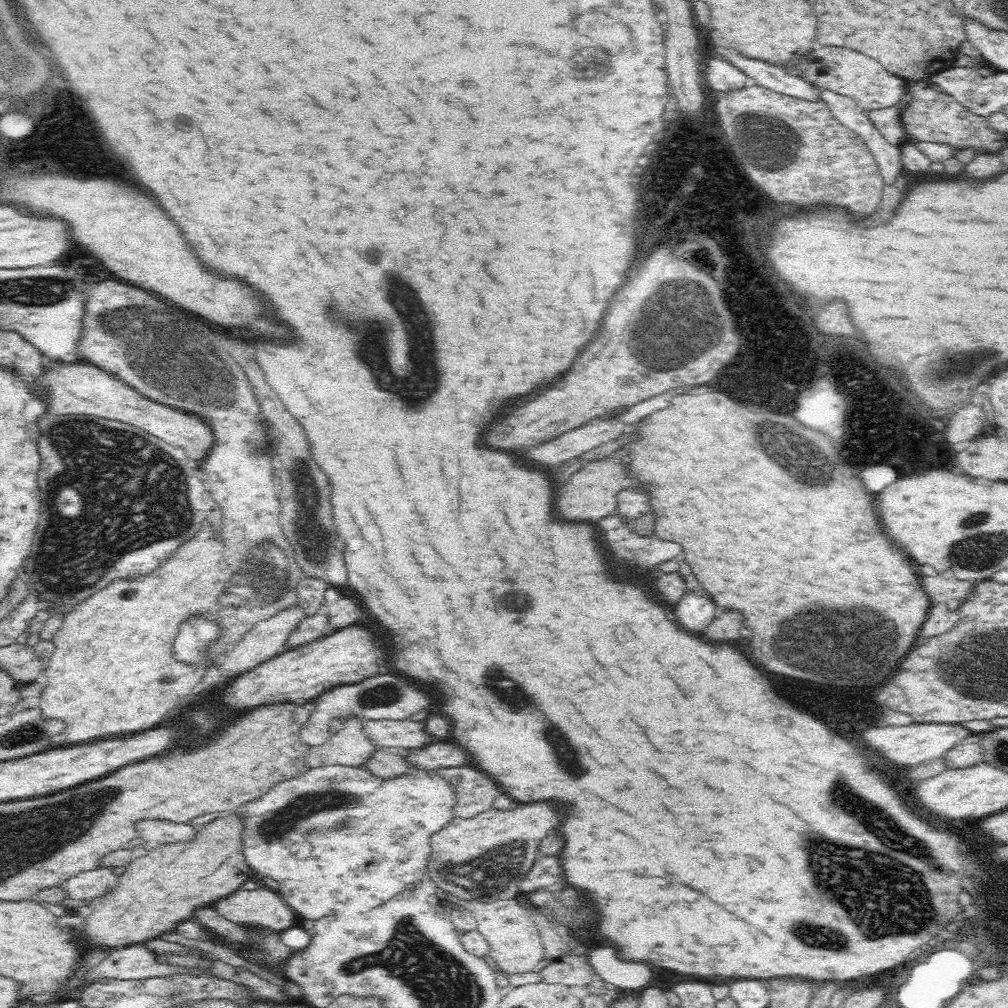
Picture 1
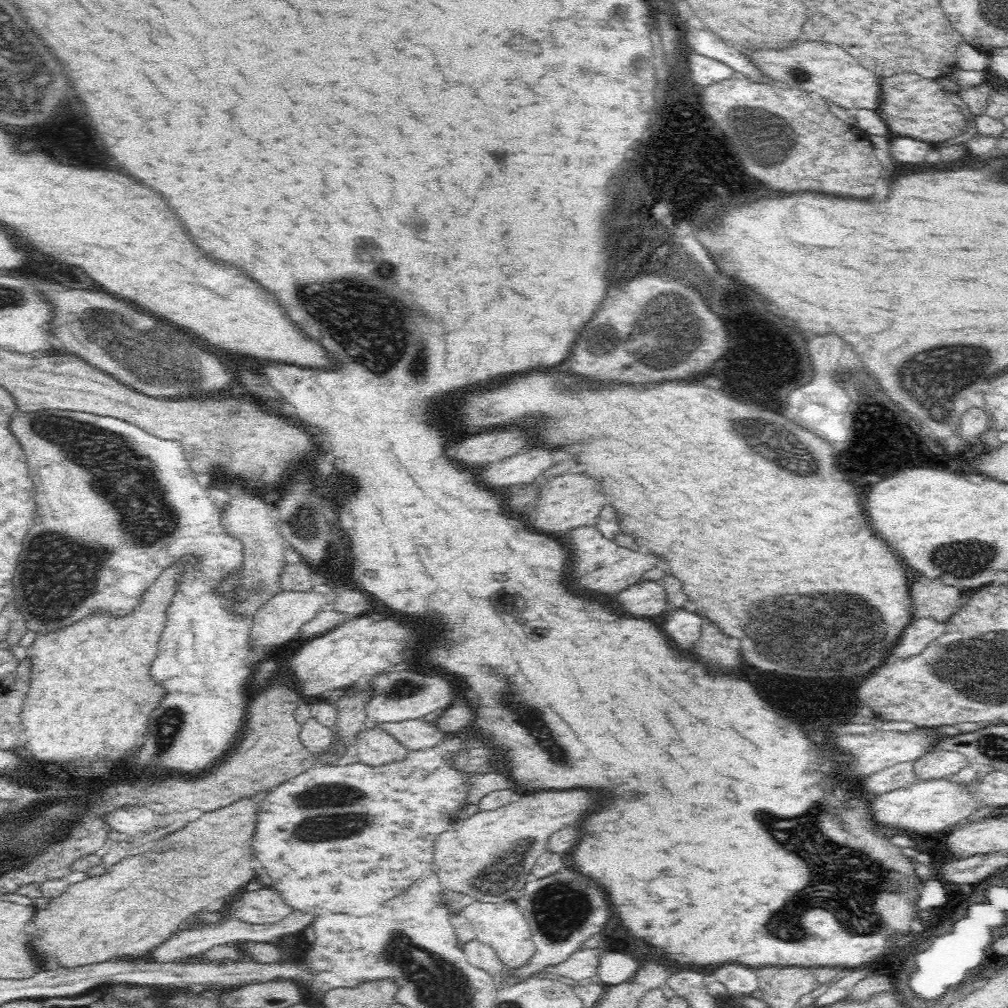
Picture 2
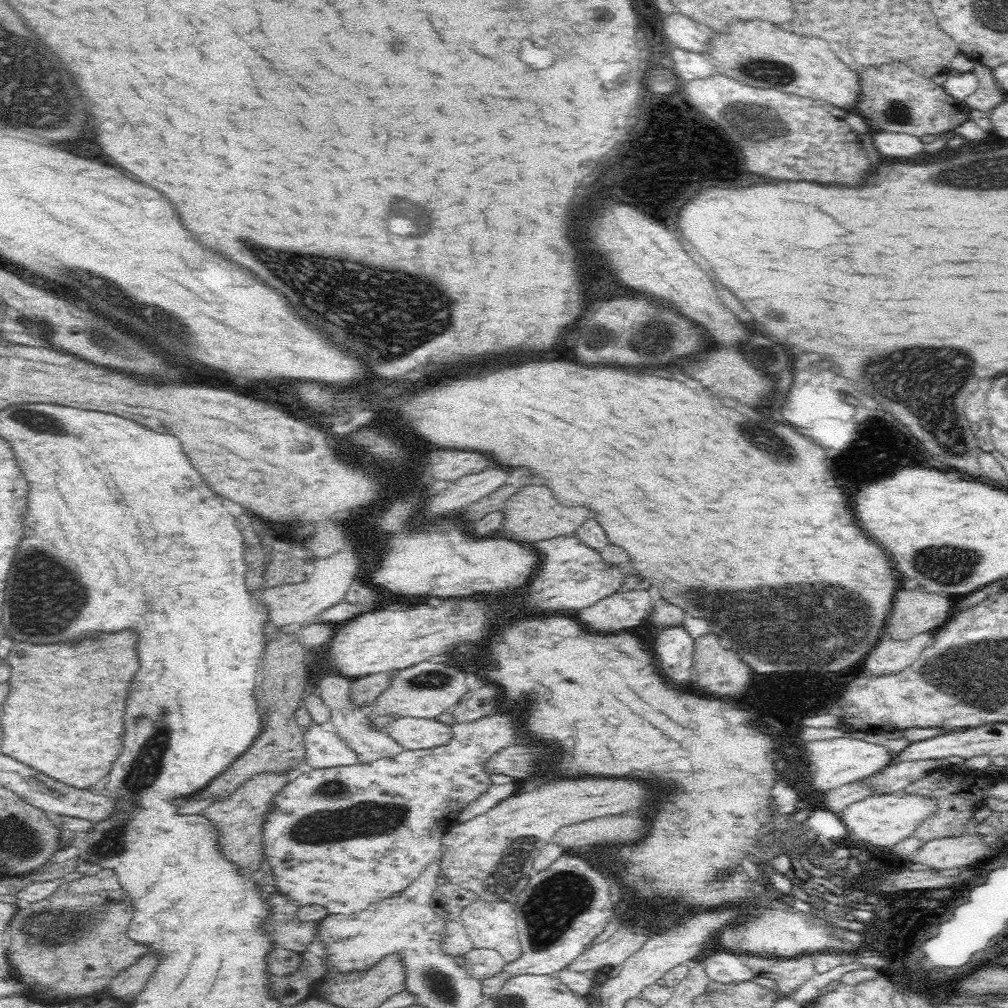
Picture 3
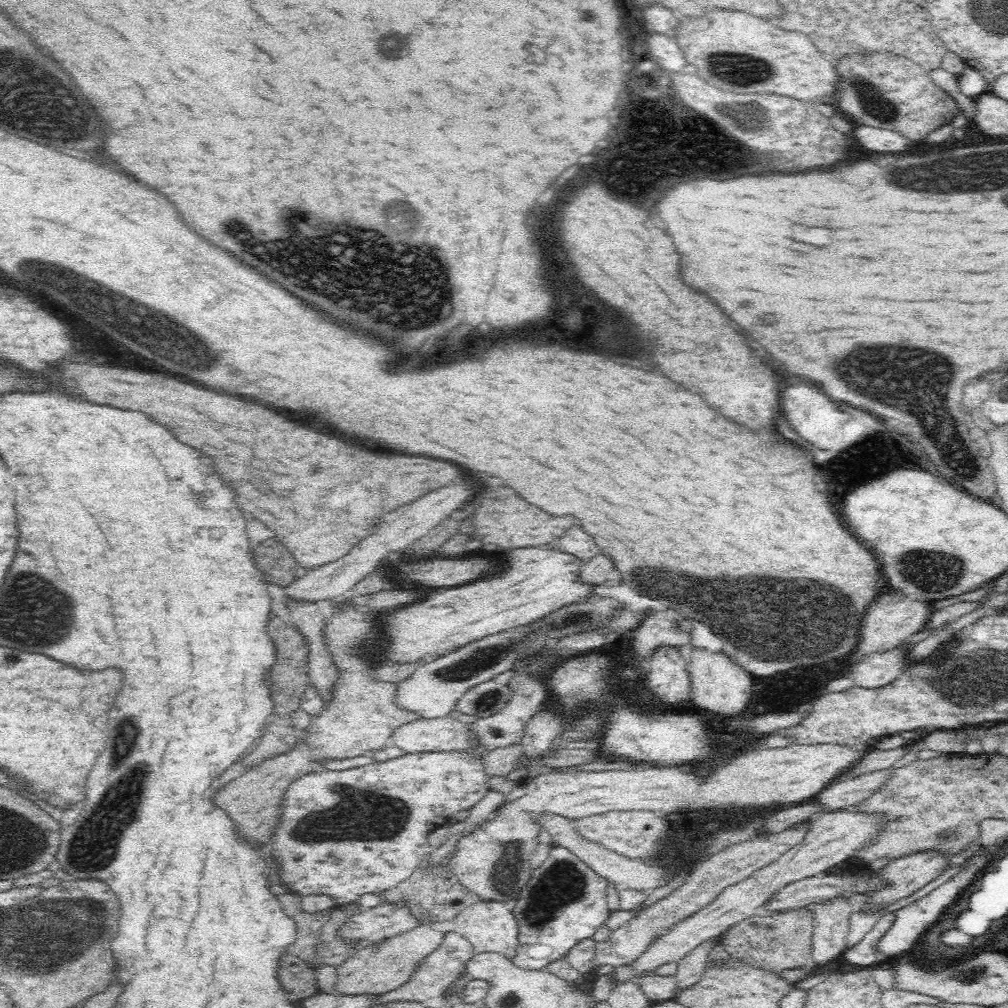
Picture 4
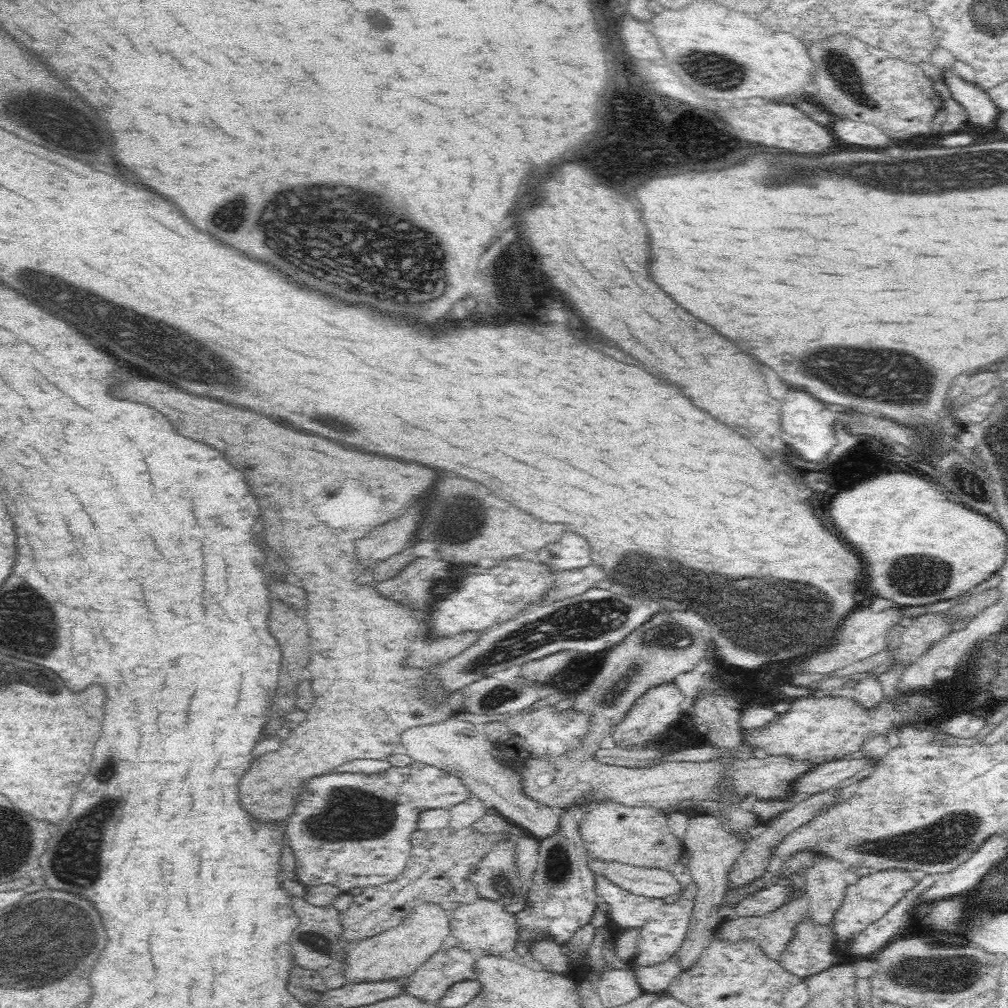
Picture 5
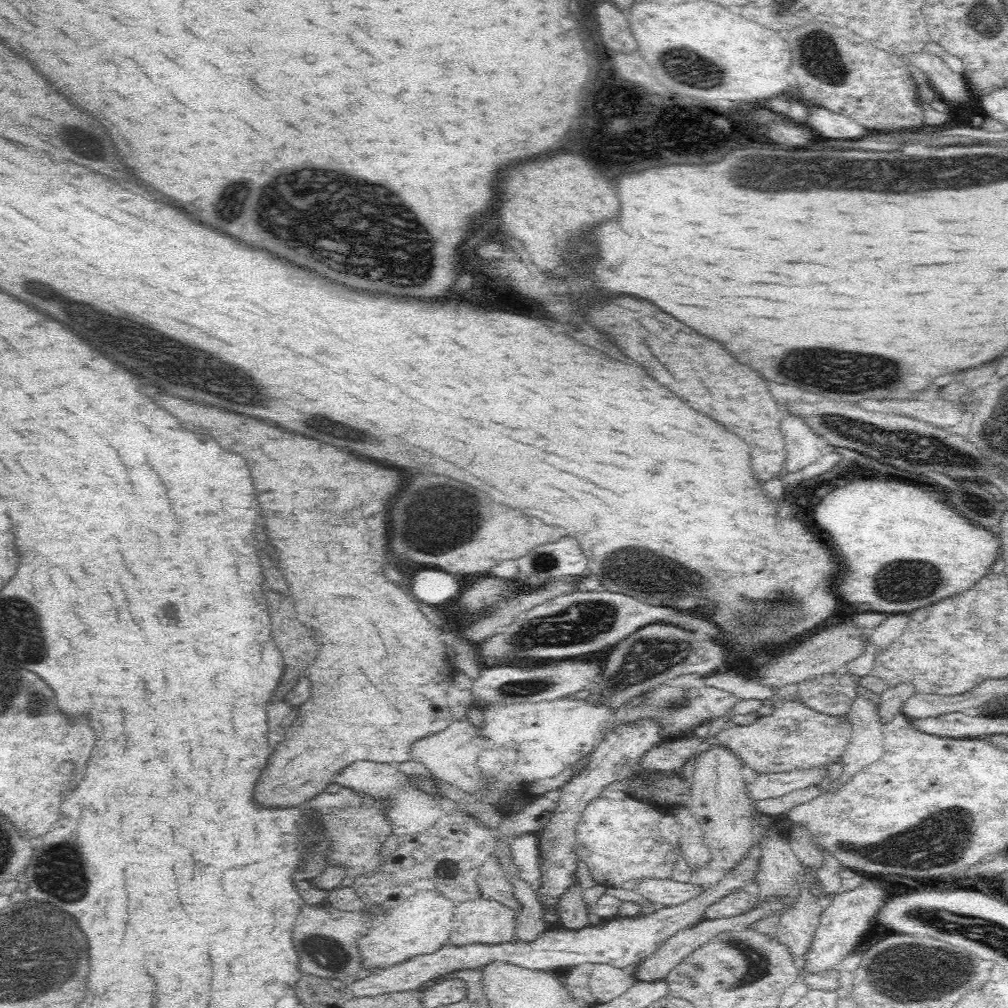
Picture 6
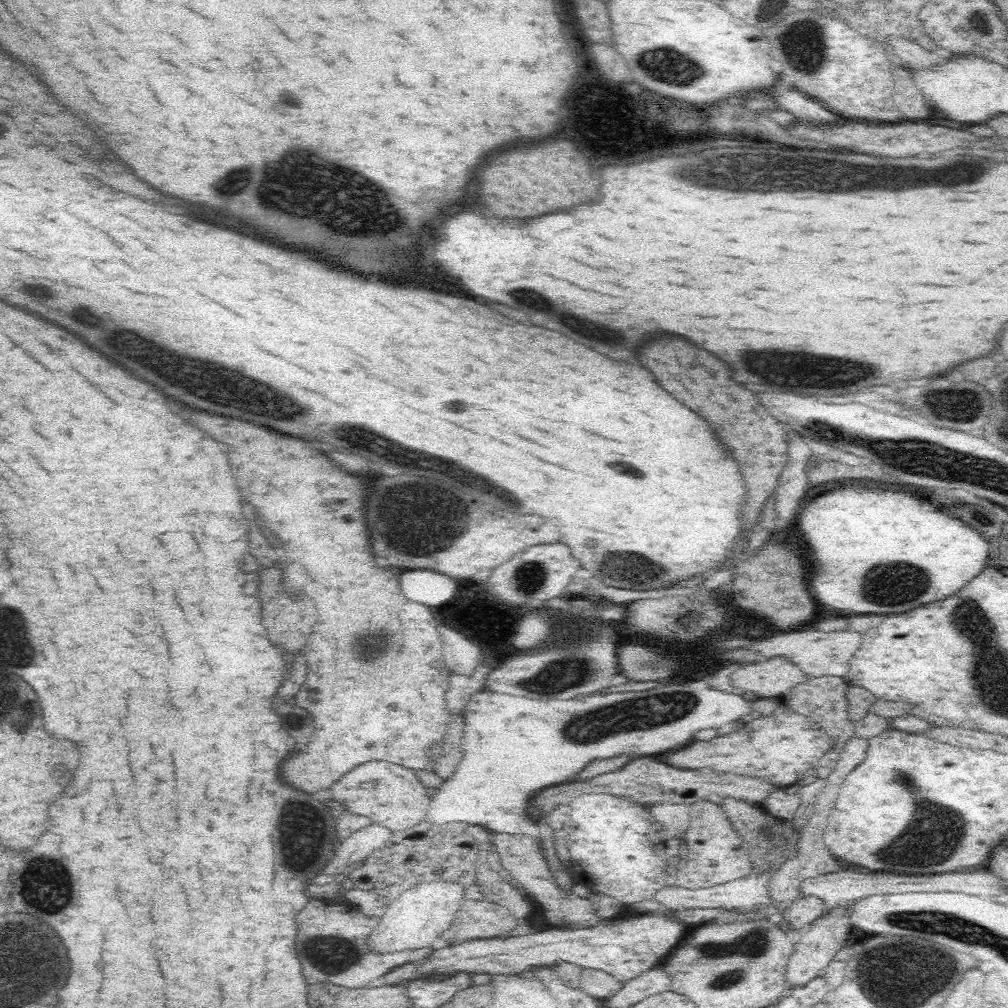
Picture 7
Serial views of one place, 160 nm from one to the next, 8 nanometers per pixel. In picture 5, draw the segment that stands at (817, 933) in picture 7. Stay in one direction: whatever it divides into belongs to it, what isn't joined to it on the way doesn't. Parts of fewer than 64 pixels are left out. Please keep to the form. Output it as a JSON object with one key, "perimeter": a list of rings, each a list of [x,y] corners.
{"perimeter":[[[880,870],[860,877],[856,884],[847,885],[843,903],[834,911],[828,924],[832,930],[832,951],[844,957],[854,938],[870,924],[880,920],[916,883],[907,870]]]}

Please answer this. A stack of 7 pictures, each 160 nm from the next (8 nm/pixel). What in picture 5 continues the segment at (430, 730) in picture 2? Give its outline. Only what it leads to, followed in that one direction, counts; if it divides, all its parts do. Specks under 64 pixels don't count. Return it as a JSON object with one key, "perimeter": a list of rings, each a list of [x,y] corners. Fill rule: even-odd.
{"perimeter":[[[452,715],[440,724],[408,728],[400,736],[400,744],[410,758],[455,776],[470,791],[471,796],[484,802],[487,809],[494,809],[506,820],[530,831],[535,838],[546,838],[557,829],[560,817],[550,807],[523,793],[521,775],[514,767],[506,766],[494,758],[490,752],[494,744],[477,725],[456,719]],[[590,860],[590,868],[594,873],[608,877],[610,881],[638,896],[648,898],[668,898],[678,896],[684,886],[674,877],[671,870],[660,868],[643,868],[636,866],[608,863],[602,865]]]}

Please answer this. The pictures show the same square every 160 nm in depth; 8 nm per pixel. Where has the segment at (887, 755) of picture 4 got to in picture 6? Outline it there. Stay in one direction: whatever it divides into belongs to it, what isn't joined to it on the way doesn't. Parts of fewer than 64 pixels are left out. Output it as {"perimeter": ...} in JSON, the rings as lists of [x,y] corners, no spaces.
{"perimeter":[[[826,766],[792,772],[753,774],[745,778],[743,787],[754,803],[768,798],[778,798],[792,791],[818,786],[826,777]]]}

